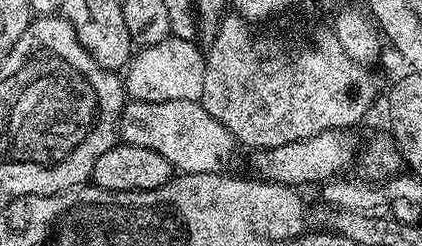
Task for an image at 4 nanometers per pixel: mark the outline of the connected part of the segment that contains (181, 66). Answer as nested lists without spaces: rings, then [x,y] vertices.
[[[169,35],[164,42],[156,42],[156,46],[148,46],[147,48],[139,47],[131,55],[130,63],[124,69],[124,87],[130,100],[143,100],[153,104],[169,100],[201,101],[205,69],[206,58],[203,49],[194,40],[185,40]]]

